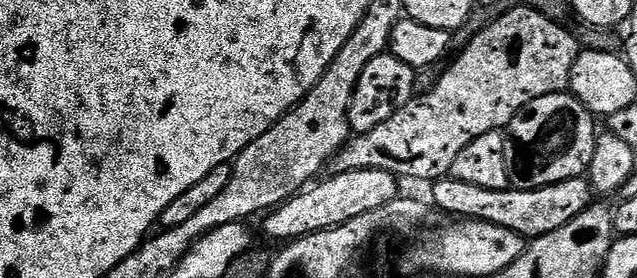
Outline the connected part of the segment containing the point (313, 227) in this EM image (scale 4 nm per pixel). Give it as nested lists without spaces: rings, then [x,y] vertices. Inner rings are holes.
[[[357,169],[340,175],[332,174],[331,179],[327,178],[323,177],[312,182],[298,195],[274,208],[262,220],[264,233],[271,239],[294,241],[305,235],[345,225],[353,221],[353,217],[361,217],[361,213],[373,213],[389,205],[394,199],[400,198],[401,195],[400,180],[397,176],[381,169]]]

